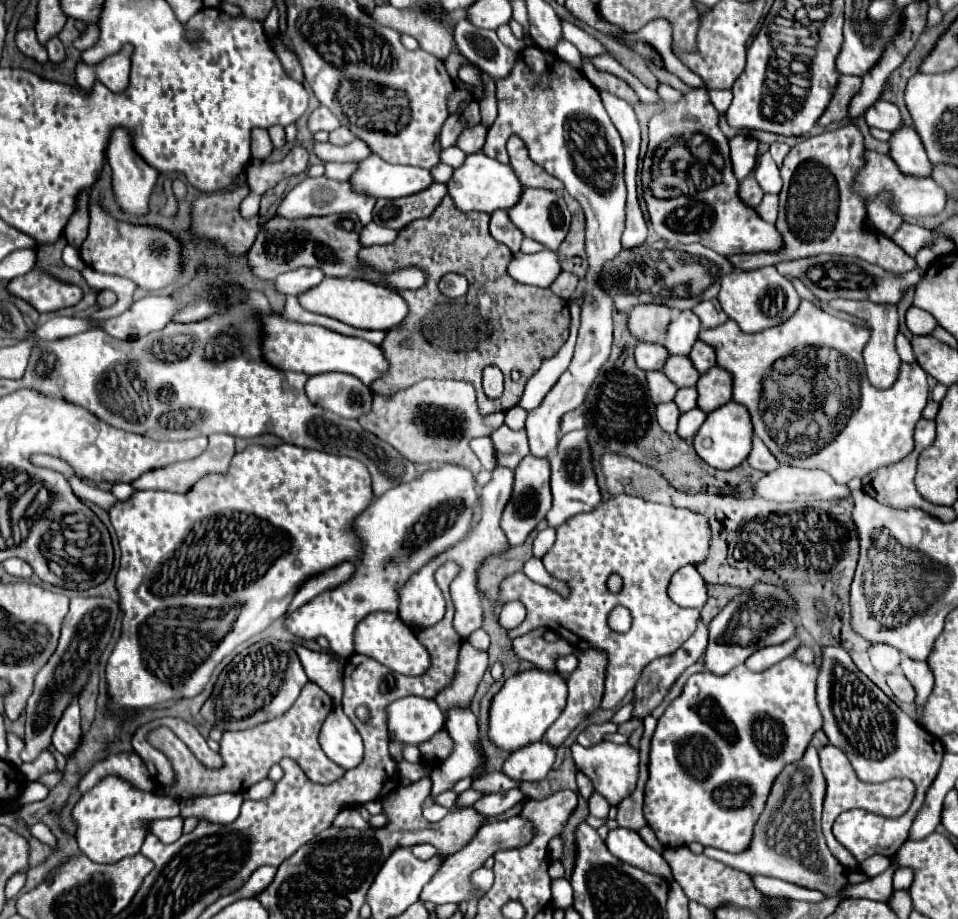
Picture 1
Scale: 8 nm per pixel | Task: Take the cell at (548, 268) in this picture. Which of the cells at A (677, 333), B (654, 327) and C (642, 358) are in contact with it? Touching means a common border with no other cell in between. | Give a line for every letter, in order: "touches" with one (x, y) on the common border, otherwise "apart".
A: apart
B: apart
C: apart

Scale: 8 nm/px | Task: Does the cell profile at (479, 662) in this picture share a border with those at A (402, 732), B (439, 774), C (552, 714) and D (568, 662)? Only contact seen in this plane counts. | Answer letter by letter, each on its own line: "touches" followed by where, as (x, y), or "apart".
A: touches (439, 707)
B: touches (455, 704)
C: apart
D: apart

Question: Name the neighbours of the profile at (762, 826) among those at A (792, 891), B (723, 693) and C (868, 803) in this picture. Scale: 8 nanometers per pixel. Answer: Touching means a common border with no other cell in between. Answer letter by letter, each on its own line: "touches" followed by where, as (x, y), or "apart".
A: touches (782, 879)
B: touches (762, 808)
C: touches (821, 815)

